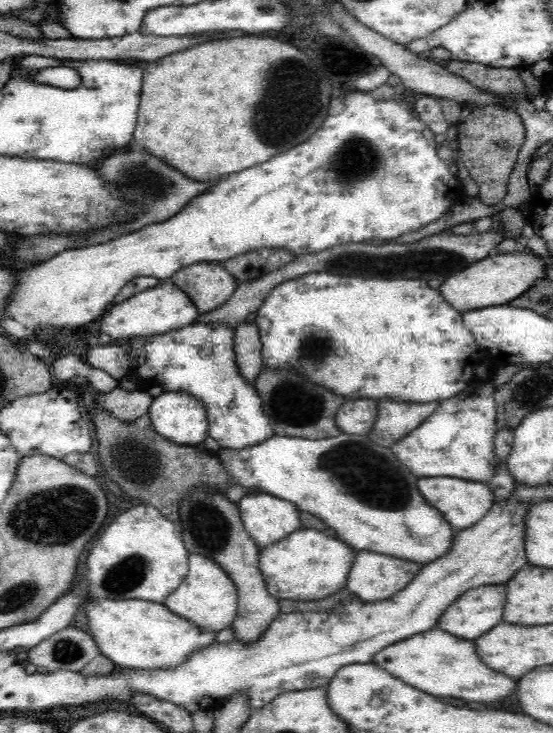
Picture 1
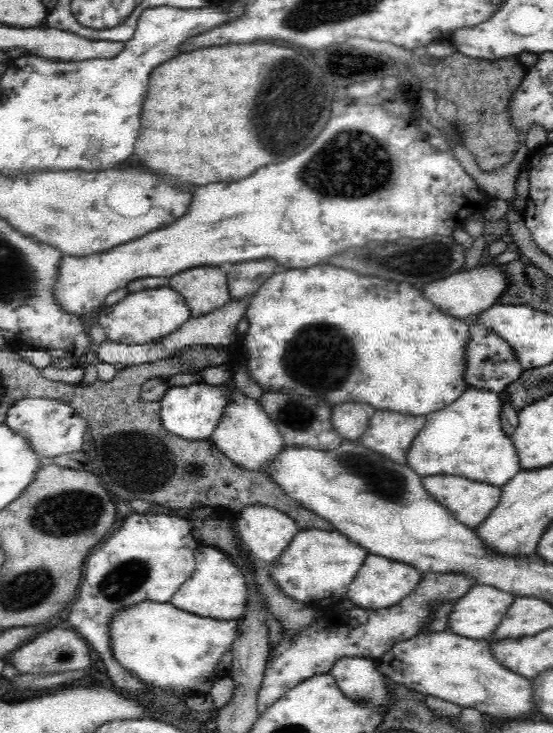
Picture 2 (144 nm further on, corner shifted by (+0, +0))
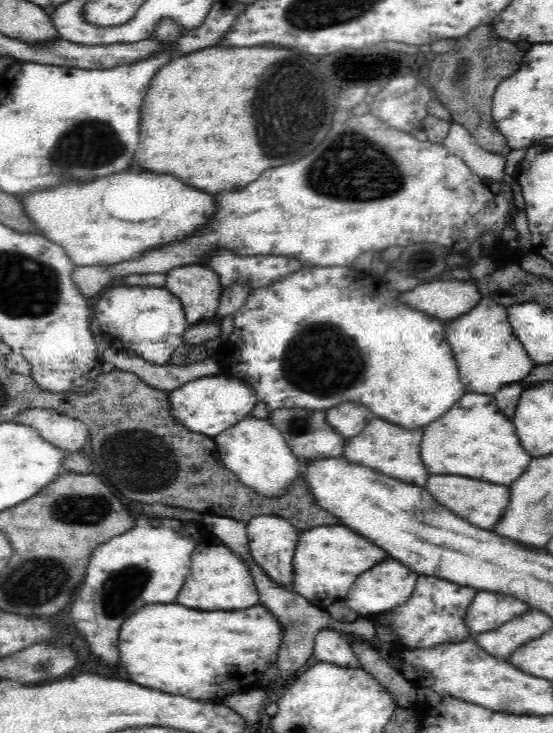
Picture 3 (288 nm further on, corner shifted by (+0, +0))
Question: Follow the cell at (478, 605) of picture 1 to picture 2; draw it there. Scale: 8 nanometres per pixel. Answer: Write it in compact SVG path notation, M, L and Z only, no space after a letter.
M472 586L472 590L456 600L454 610L448 614L448 630L472 640L492 640L494 630L500 626L510 610L514 594L502 592L496 586Z

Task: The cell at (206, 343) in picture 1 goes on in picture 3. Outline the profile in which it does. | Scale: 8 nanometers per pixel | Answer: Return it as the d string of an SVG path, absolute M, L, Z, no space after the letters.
M248 414L228 430L220 432L214 440L224 466L232 470L242 484L248 484L252 492L256 490L262 496L280 496L282 490L300 476L300 460L294 456L284 434L276 430L270 420L256 420Z

